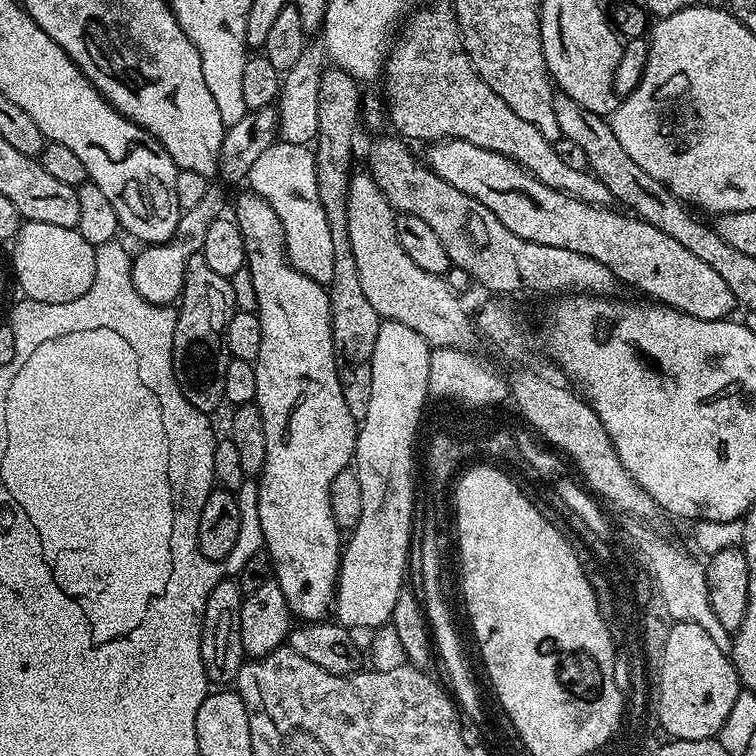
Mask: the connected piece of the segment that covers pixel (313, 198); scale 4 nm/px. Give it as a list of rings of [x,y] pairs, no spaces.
[[[273,146],[246,177],[251,191],[263,198],[278,214],[284,231],[284,250],[293,268],[309,276],[314,282],[328,286],[334,278],[334,238],[326,220],[326,210],[318,198],[318,170],[316,154],[308,146]]]

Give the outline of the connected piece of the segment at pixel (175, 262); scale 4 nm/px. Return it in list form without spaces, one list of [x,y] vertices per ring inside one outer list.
[[[216,190],[209,191],[206,198],[202,198],[202,202],[198,202],[198,206],[187,209],[181,215],[180,225],[176,227],[176,235],[168,240],[165,244],[153,244],[145,247],[144,252],[144,284],[142,280],[142,291],[144,297],[151,304],[162,304],[172,306],[179,301],[180,291],[184,289],[184,275],[186,274],[186,262],[196,253],[199,253],[206,242],[206,230],[210,226],[210,222],[221,219],[224,208],[224,196]]]

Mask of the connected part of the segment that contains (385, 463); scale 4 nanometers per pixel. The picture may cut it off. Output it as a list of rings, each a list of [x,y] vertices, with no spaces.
[[[384,320],[380,326],[378,342],[374,342],[374,358],[372,359],[372,393],[370,394],[370,406],[364,419],[359,421],[356,433],[356,455],[354,457],[354,467],[362,482],[362,518],[358,518],[358,526],[351,529],[349,538],[342,548],[340,558],[340,579],[336,582],[336,599],[334,601],[334,616],[339,627],[344,628],[369,628],[375,630],[387,625],[392,619],[394,602],[398,602],[400,589],[405,587],[404,567],[408,564],[408,543],[412,540],[412,464],[414,468],[414,445],[418,440],[416,431],[420,428],[420,415],[424,412],[424,399],[429,399],[428,375],[430,374],[430,354],[432,348],[424,341],[422,334],[418,330],[410,330],[410,326],[402,326],[402,322]]]

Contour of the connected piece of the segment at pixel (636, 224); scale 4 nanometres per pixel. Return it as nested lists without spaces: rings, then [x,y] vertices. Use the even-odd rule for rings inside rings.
[[[442,140],[433,143],[429,148],[432,149],[429,150],[428,156],[426,155],[426,163],[428,167],[434,170],[434,174],[438,174],[443,180],[450,182],[450,186],[455,186],[456,189],[462,190],[462,194],[470,194],[470,198],[482,202],[482,206],[486,206],[486,210],[493,212],[498,218],[498,222],[502,222],[502,226],[506,226],[506,230],[514,230],[514,234],[518,234],[518,238],[526,238],[530,242],[538,242],[542,246],[558,246],[562,250],[574,250],[574,254],[584,254],[586,258],[594,258],[594,262],[602,262],[602,266],[609,268],[621,285],[629,284],[632,288],[641,288],[648,295],[645,297],[667,304],[669,308],[676,308],[679,312],[685,312],[699,320],[727,320],[733,315],[732,311],[737,311],[738,305],[734,294],[730,290],[730,286],[726,286],[726,282],[722,279],[722,274],[717,274],[714,266],[708,265],[707,262],[702,262],[702,258],[697,258],[694,254],[690,254],[690,250],[686,250],[686,246],[680,245],[675,238],[670,238],[670,234],[662,234],[662,230],[658,230],[658,226],[650,226],[650,222],[639,220],[637,216],[625,214],[623,211],[620,211],[621,213],[611,212],[613,210],[611,207],[587,204],[562,190],[554,190],[554,186],[546,186],[546,182],[534,178],[534,174],[530,174],[520,164],[515,164],[508,156],[498,154],[494,150],[479,148],[465,140]]]

